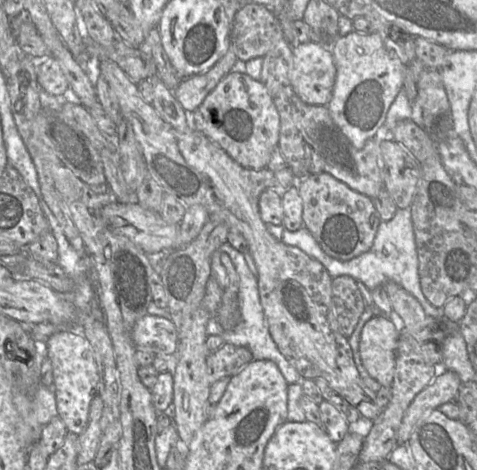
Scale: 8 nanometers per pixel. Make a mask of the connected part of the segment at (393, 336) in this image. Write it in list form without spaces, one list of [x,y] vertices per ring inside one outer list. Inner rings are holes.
[[[378,315],[363,326],[359,354],[369,375],[381,386],[391,387],[395,370],[400,326],[388,316]]]

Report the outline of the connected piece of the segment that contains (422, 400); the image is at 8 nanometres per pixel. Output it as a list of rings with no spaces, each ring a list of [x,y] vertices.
[[[447,370],[438,374],[425,389],[418,393],[402,419],[397,433],[398,445],[407,442],[416,426],[433,410],[454,401],[461,384],[459,375]]]

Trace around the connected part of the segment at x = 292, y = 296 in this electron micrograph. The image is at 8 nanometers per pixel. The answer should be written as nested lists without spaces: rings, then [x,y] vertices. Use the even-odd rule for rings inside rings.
[[[99,60],[100,76],[115,94],[121,115],[130,123],[135,138],[142,150],[148,174],[160,185],[164,192],[172,194],[186,207],[202,205],[210,220],[224,222],[229,231],[237,231],[246,239],[248,251],[253,257],[256,269],[260,302],[268,324],[269,333],[280,353],[286,358],[302,378],[323,377],[329,386],[353,405],[361,416],[376,420],[383,409],[378,406],[376,393],[363,382],[348,339],[341,334],[334,313],[332,301],[332,277],[318,260],[308,256],[298,247],[278,241],[266,229],[259,214],[259,196],[267,188],[278,187],[274,173],[268,168],[253,170],[245,168],[233,160],[222,148],[217,146],[194,127],[189,131],[178,131],[164,121],[154,107],[143,100],[137,84],[123,70],[110,60]]]

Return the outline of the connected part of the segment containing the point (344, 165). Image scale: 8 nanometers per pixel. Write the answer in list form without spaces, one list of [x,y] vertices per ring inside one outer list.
[[[283,37],[264,57],[259,81],[266,87],[280,117],[279,149],[297,180],[326,172],[342,181],[354,191],[375,198],[384,188],[383,157],[381,142],[374,136],[368,139],[361,149],[355,148],[333,122],[326,105],[309,105],[303,102],[291,85],[293,68],[292,46]]]

